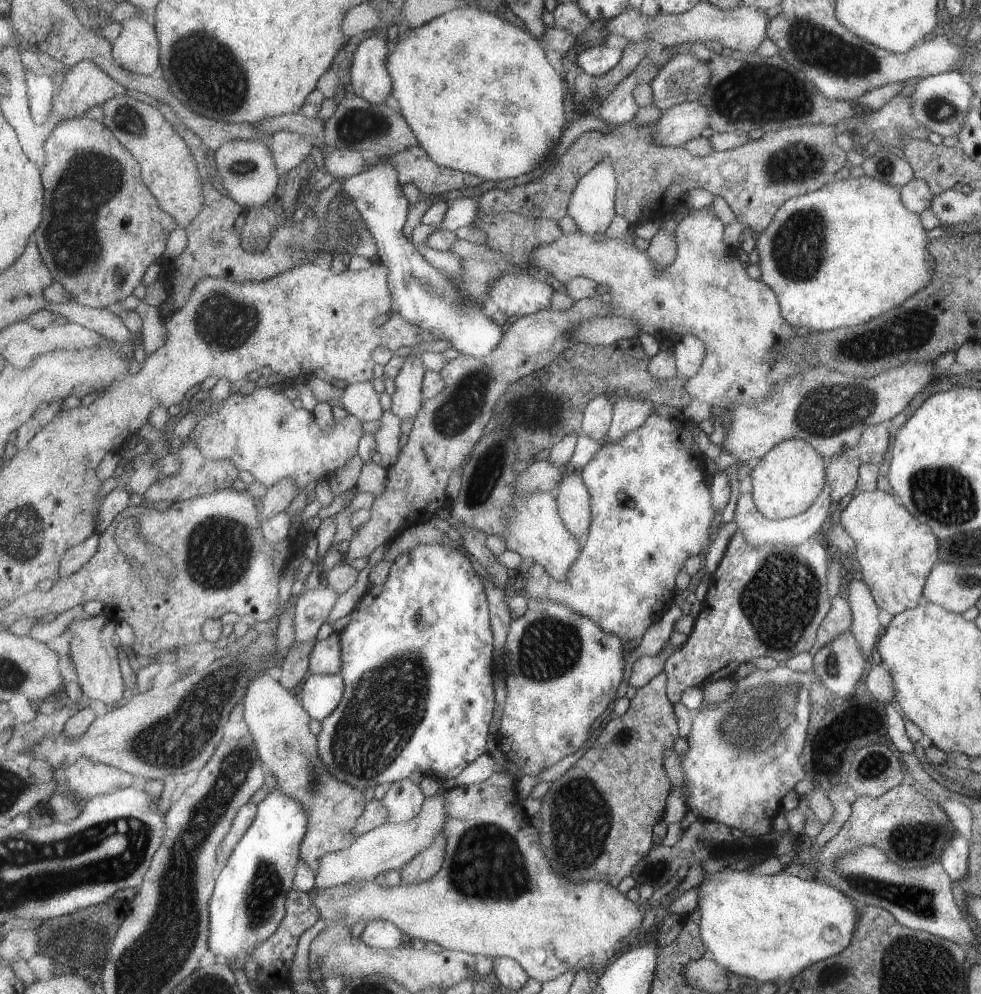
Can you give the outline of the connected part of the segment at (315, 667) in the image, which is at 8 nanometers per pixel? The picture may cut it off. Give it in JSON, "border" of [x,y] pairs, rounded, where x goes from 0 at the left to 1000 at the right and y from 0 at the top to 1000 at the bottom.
{"border":[[[338,636],[332,643],[325,645],[318,654],[316,660],[316,678],[319,679],[343,679],[348,676],[349,665],[349,646],[347,636]]]}

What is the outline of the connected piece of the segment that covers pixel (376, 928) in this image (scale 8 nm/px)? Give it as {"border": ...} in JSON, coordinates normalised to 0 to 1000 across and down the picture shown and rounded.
{"border":[[[381,926],[373,931],[367,942],[376,952],[385,955],[402,955],[416,948],[412,938],[396,926]]]}

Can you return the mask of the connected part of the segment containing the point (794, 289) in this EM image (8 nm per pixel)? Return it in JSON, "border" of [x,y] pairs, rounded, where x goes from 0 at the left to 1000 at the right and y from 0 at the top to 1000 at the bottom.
{"border":[[[882,175],[876,178],[866,177],[854,182],[847,181],[832,192],[799,201],[798,205],[788,214],[786,223],[775,234],[769,236],[771,241],[769,249],[774,259],[772,265],[775,268],[774,280],[792,296],[796,317],[808,330],[823,329],[826,332],[838,334],[877,327],[916,308],[923,301],[928,300],[948,284],[952,276],[952,259],[948,257],[943,235],[945,233],[941,231],[937,217],[933,213],[929,215],[928,211],[923,211],[915,189],[904,181],[896,178],[889,180]]]}

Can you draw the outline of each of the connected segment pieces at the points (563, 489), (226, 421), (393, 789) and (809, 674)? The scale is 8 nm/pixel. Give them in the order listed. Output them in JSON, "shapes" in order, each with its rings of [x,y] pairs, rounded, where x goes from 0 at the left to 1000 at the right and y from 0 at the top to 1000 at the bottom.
{"shapes":[[[[583,467],[566,497],[578,531],[591,543],[590,547],[594,547],[601,529],[601,496],[592,475],[582,472]]],[[[276,386],[268,390],[261,389],[254,397],[248,397],[244,394],[235,395],[229,404],[219,409],[214,415],[207,418],[200,429],[197,429],[196,443],[214,462],[236,463],[245,473],[256,475],[260,483],[272,491],[282,487],[285,483],[296,481],[304,487],[306,494],[311,494],[311,489],[317,483],[322,485],[323,481],[330,479],[335,484],[340,475],[352,469],[364,457],[366,445],[368,445],[371,436],[370,425],[367,421],[356,416],[349,425],[341,424],[338,434],[329,437],[319,414],[315,414],[309,409],[303,410],[288,396],[288,392],[284,393]]],[[[417,783],[402,787],[390,803],[396,813],[396,827],[414,828],[429,817],[436,799],[429,790],[419,787]]],[[[799,668],[792,669],[783,675],[772,673],[768,677],[758,682],[748,685],[748,695],[736,707],[728,707],[705,718],[705,729],[700,738],[699,746],[702,749],[701,755],[696,762],[693,763],[694,771],[694,787],[693,792],[697,793],[699,799],[698,811],[695,811],[695,819],[704,816],[710,824],[719,824],[726,828],[737,828],[745,833],[756,835],[761,841],[774,841],[774,839],[782,839],[786,835],[786,827],[782,827],[782,823],[790,821],[790,817],[794,815],[794,805],[810,791],[812,785],[819,784],[819,773],[814,769],[814,759],[817,759],[817,751],[821,744],[821,734],[823,734],[823,722],[825,722],[825,690],[829,688],[829,684],[833,684],[830,673],[825,673],[817,678],[817,675],[807,675],[800,671]]]]}

